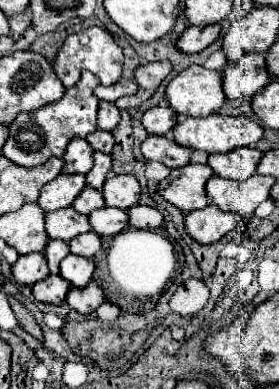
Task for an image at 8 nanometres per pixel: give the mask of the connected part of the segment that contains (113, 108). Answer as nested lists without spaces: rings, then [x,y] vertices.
[[[105,101],[99,103],[99,121],[97,121],[99,129],[113,131],[117,127],[119,119],[121,119],[121,113],[115,103],[105,103]]]

